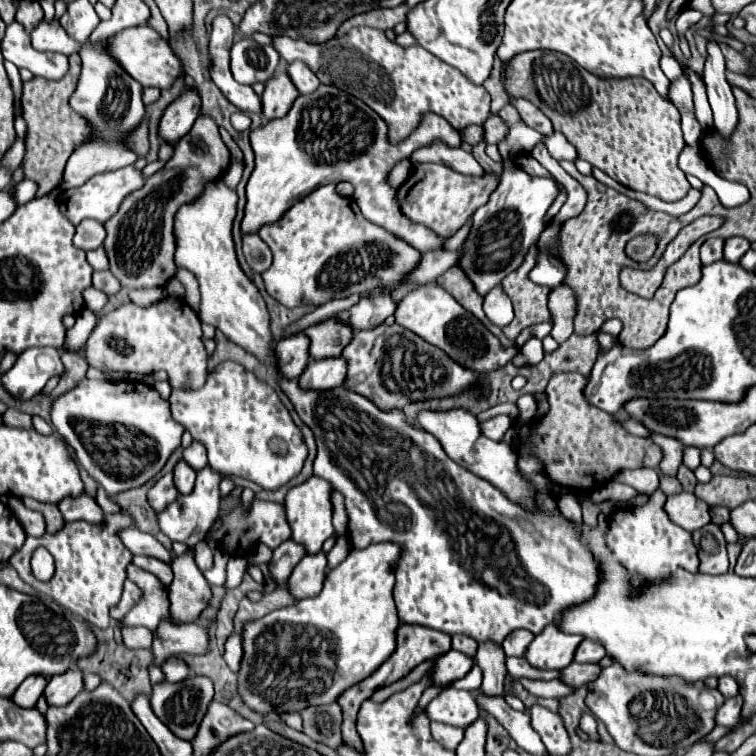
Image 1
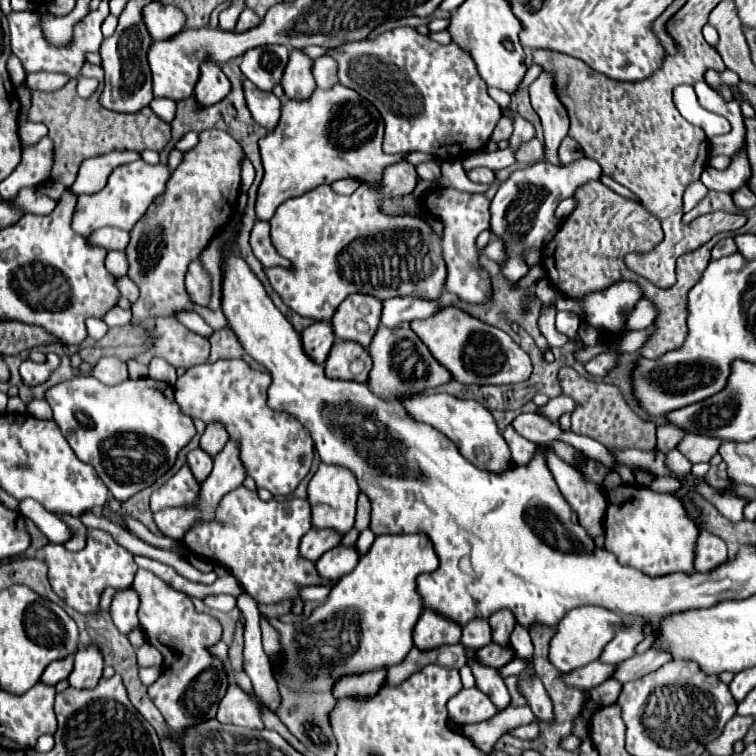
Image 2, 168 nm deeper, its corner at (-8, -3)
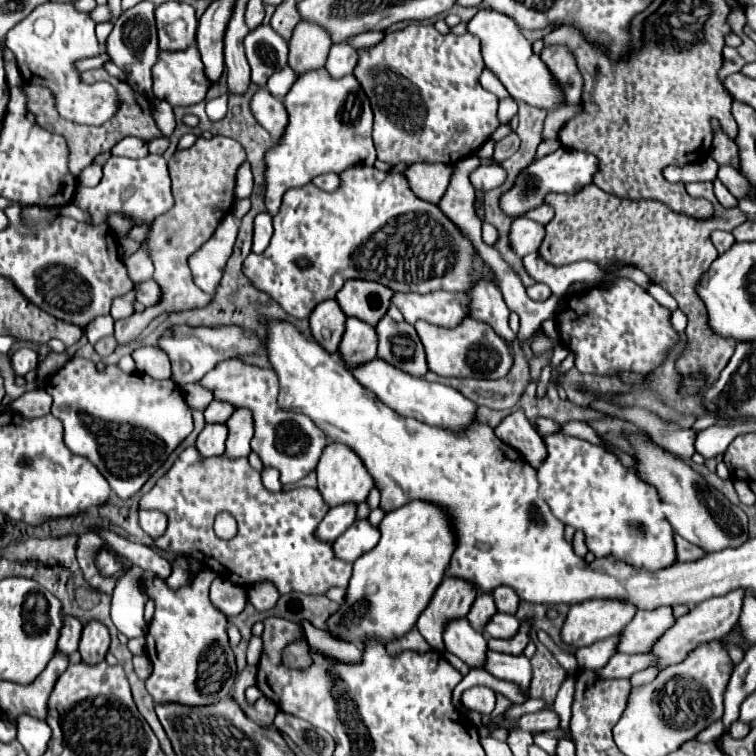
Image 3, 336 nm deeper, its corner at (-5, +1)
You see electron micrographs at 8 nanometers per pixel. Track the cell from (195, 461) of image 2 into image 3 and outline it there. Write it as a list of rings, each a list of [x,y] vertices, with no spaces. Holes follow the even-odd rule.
[[[207,425],[199,433],[195,447],[205,457],[217,457],[217,455],[223,455],[223,451],[225,451],[225,439],[227,439],[227,427],[225,425]]]

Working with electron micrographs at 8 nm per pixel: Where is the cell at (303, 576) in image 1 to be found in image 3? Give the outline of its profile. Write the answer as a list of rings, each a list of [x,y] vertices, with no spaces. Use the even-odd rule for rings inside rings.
[[[367,519],[357,521],[357,525],[351,525],[343,535],[339,535],[333,541],[333,553],[337,559],[353,563],[359,559],[363,553],[373,549],[379,541],[379,529],[369,525]]]

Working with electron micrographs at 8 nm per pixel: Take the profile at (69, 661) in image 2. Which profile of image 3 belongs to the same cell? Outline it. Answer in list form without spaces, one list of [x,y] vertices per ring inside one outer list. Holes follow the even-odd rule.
[[[65,617],[63,621],[63,629],[61,629],[61,637],[59,637],[59,643],[57,643],[57,651],[63,653],[63,655],[71,655],[77,651],[77,645],[79,645],[79,637],[81,637],[81,621],[75,619],[75,617]]]

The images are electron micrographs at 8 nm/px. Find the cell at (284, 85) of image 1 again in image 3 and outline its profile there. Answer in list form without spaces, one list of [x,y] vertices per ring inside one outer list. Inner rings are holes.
[[[299,23],[289,41],[289,67],[303,75],[325,65],[331,47],[329,33],[315,23]]]

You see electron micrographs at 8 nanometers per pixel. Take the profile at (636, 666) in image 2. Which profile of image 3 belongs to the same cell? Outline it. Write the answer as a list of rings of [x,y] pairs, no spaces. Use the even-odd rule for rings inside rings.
[[[733,591],[733,593],[723,595],[723,597],[707,599],[707,601],[699,603],[697,607],[693,607],[683,617],[679,617],[675,621],[675,625],[669,627],[669,631],[665,631],[665,635],[661,635],[661,639],[657,639],[657,643],[653,645],[653,651],[649,651],[651,655],[657,655],[657,659],[661,659],[661,663],[657,663],[655,669],[663,669],[663,667],[669,667],[673,663],[681,663],[701,643],[707,643],[713,639],[717,639],[717,641],[723,639],[739,619],[743,595],[745,595],[745,591]]]

